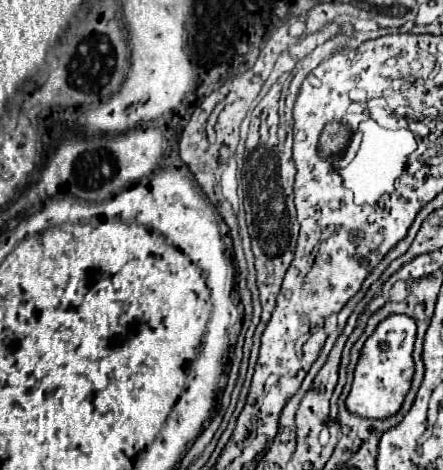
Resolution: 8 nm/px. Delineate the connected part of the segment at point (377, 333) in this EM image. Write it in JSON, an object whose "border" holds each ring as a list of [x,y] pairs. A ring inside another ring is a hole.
{"border":[[[403,313],[389,315],[375,327],[375,331],[367,337],[359,353],[353,387],[345,401],[349,413],[367,419],[387,419],[401,409],[415,373],[415,363],[413,363],[415,335],[417,335],[415,319]]]}

